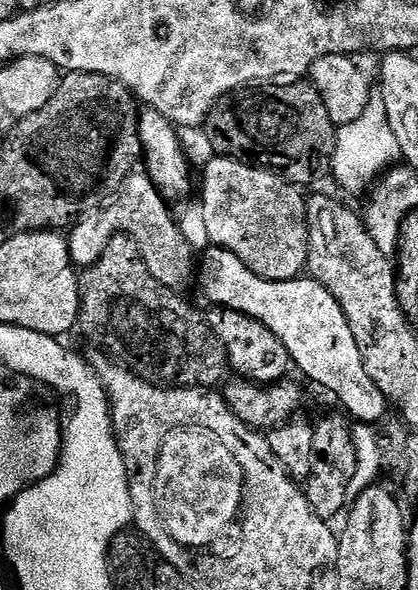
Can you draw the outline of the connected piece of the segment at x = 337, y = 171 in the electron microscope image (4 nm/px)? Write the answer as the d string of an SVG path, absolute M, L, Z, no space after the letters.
M374 93L360 117L352 125L337 128L332 179L346 191L358 191L365 183L373 184L391 165L402 159L402 150L388 125L381 94Z

